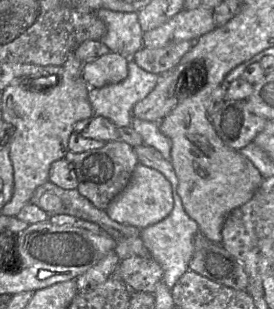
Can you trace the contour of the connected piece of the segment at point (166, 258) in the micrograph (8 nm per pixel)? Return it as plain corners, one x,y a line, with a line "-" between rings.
138,157
138,163
155,169
162,173
171,183
174,206
171,213
162,221
140,229
140,237
154,258
162,267
164,275
162,281
172,289
178,280
189,270
189,262
194,253
194,238
200,231
198,224
186,213
182,200
178,195
178,178
170,160
164,158
152,161
144,157

